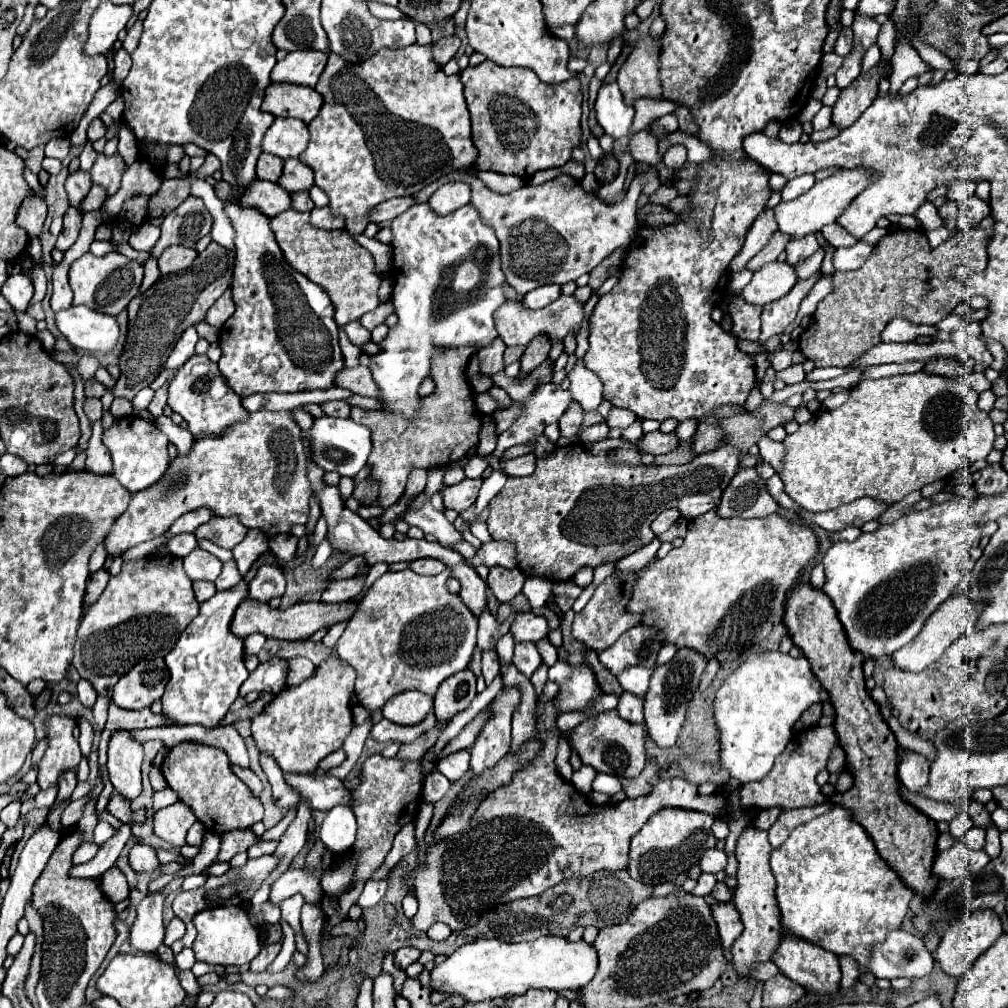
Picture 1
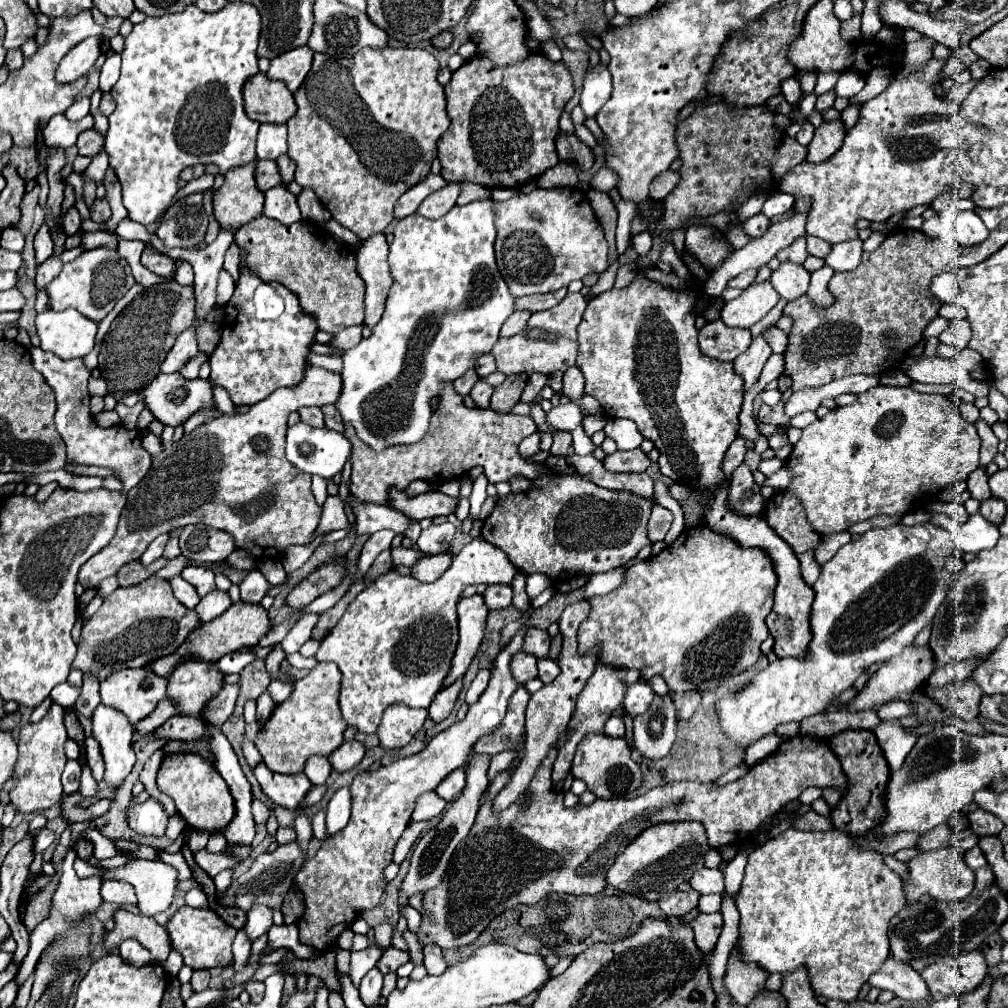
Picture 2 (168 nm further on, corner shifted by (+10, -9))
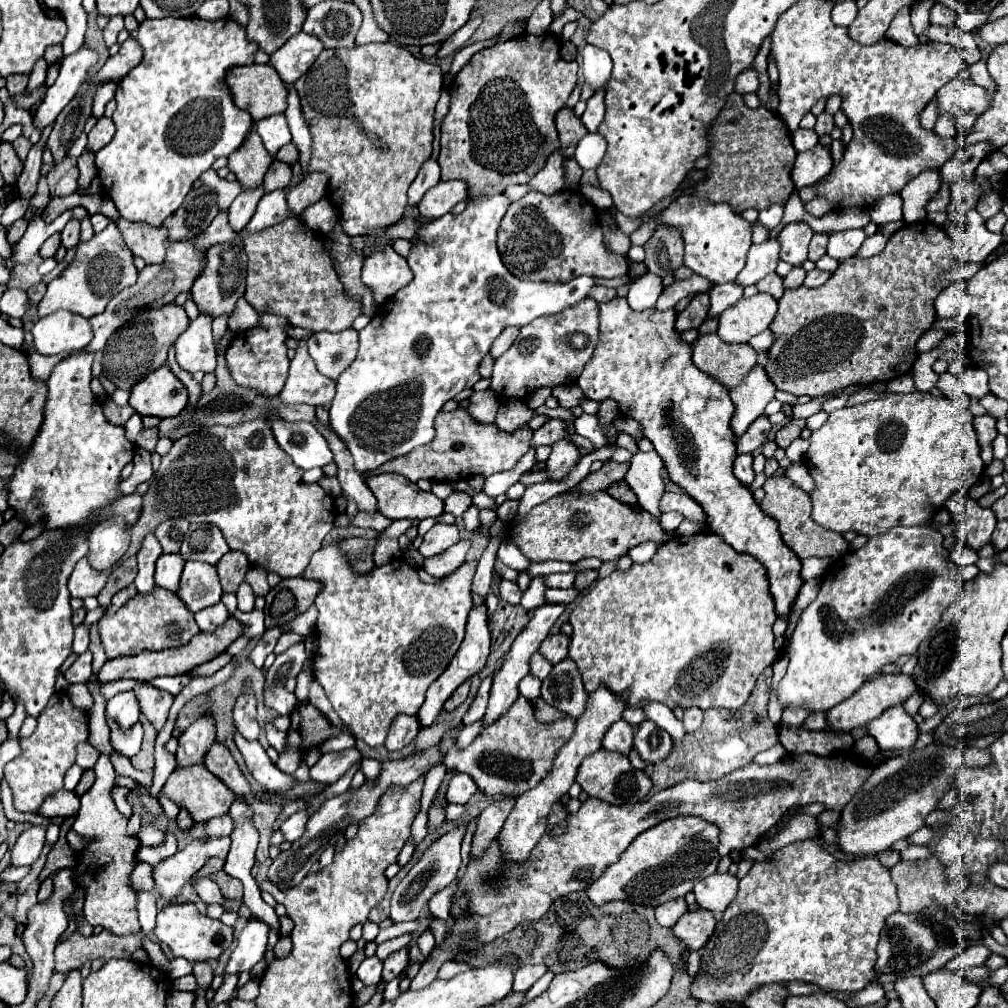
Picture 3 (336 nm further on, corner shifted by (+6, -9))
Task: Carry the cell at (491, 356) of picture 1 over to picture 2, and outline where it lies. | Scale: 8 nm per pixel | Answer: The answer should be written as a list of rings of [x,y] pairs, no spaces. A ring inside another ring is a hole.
[[[482,379],[474,385],[474,389],[472,389],[472,393],[470,393],[470,397],[474,399],[474,403],[476,403],[476,407],[480,407],[480,409],[488,409],[490,407],[490,397],[492,397],[492,385],[488,385],[488,383],[484,383]]]

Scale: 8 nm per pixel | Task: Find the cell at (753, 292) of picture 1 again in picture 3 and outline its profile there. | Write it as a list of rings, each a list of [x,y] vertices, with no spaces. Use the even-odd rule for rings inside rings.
[[[768,293],[742,297],[720,315],[718,335],[726,343],[746,343],[768,329],[778,309],[778,301]]]

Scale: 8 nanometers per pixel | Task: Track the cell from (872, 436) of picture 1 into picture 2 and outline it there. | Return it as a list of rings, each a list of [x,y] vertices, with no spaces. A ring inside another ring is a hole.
[[[878,385],[858,395],[856,403],[836,407],[802,429],[802,439],[792,447],[786,465],[794,471],[790,491],[802,499],[808,521],[818,533],[830,535],[846,531],[854,523],[876,515],[902,517],[904,513],[918,509],[920,503],[926,501],[920,497],[932,497],[946,485],[968,479],[980,465],[978,451],[980,437],[976,427],[962,419],[950,397],[924,395],[910,387]]]

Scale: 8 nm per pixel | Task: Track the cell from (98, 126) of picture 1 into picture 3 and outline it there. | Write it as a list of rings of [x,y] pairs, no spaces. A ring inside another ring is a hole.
[[[102,117],[98,119],[98,123],[92,127],[92,131],[88,133],[88,145],[86,145],[86,151],[92,151],[92,153],[98,153],[106,143],[112,141],[114,137],[114,123],[108,119],[108,117]]]

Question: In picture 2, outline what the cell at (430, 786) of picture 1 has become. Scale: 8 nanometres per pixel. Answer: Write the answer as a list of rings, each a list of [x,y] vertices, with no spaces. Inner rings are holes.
[[[434,791],[420,795],[420,799],[416,801],[416,809],[412,813],[412,823],[414,821],[424,821],[424,819],[432,819],[443,813],[447,808],[448,802],[444,799],[438,799],[438,795]]]

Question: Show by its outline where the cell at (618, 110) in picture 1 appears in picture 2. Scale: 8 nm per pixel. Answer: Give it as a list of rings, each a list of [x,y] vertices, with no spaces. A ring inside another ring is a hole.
[[[600,61],[596,65],[588,65],[580,99],[580,107],[584,109],[586,117],[594,117],[598,113],[598,109],[610,99],[610,91],[612,91],[612,77],[608,67],[602,65]]]

